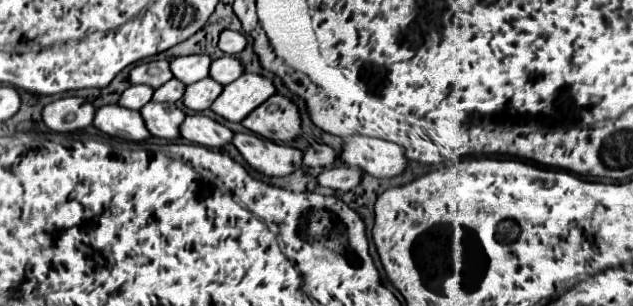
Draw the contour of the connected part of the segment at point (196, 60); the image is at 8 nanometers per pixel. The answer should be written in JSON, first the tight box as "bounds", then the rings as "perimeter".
{"bounds":[171,54,213,84],"perimeter":[[[189,54],[189,56],[179,56],[171,60],[171,70],[175,78],[179,78],[185,84],[199,82],[209,76],[213,58],[207,54]]]}

